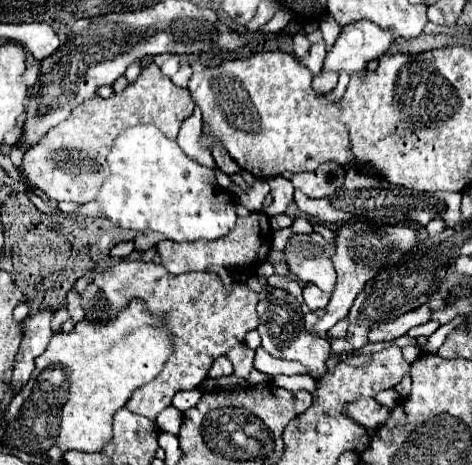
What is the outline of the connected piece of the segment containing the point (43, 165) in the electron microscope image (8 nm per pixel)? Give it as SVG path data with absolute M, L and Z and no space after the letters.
M152 63L122 93L114 93L110 99L94 97L78 105L66 121L52 127L40 143L24 153L18 171L30 187L40 189L52 201L88 203L98 195L106 173L110 173L110 169L106 169L106 155L122 129L150 123L156 125L168 139L176 139L182 121L192 115L192 109L194 101L190 93L176 87L170 77Z

